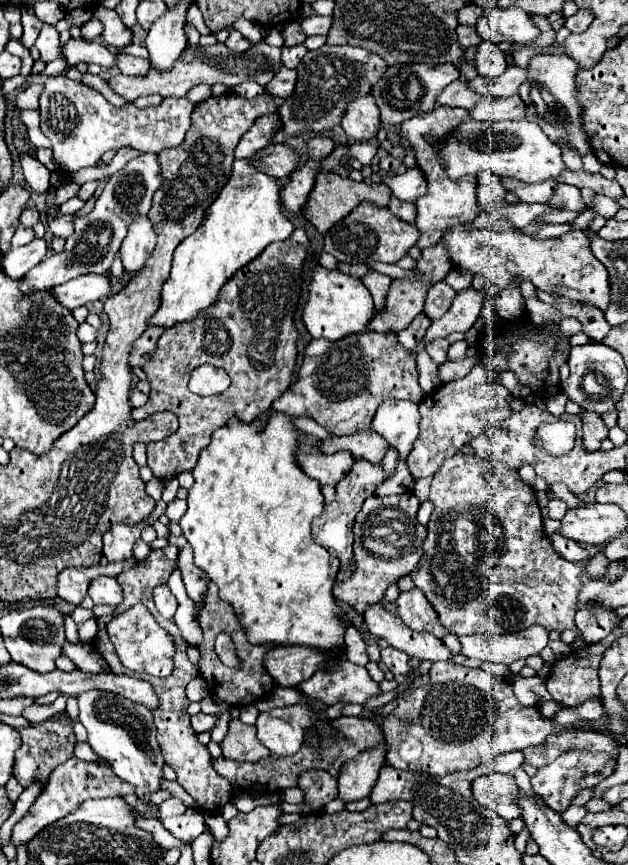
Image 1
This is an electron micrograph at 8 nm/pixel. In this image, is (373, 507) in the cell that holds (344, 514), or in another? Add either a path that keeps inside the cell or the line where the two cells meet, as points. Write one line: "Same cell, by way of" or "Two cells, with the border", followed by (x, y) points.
Two cells, with the border (335, 583), (349, 580), (356, 571), (353, 551), (353, 525), (364, 502), (374, 495)

